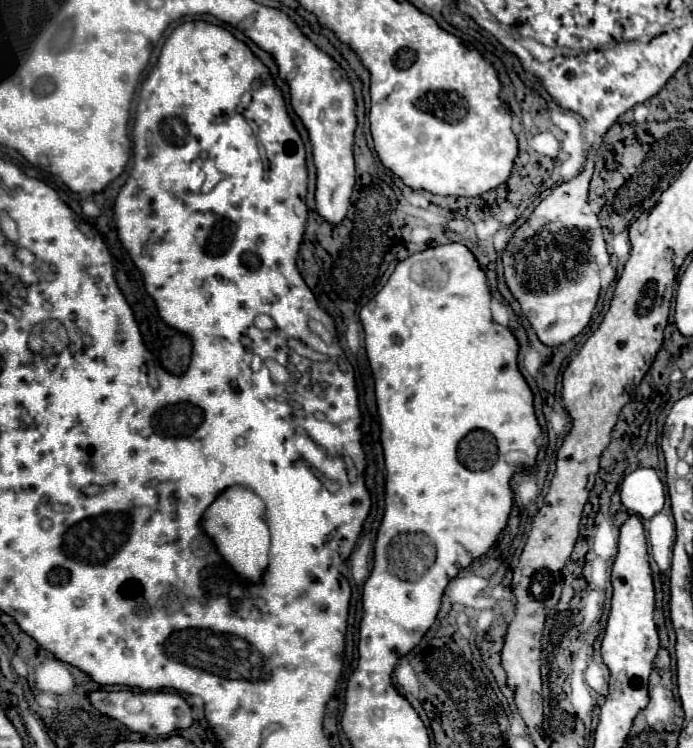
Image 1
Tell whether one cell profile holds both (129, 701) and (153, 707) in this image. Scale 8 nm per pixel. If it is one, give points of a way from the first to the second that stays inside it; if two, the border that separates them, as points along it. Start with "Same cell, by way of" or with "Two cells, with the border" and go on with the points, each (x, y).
Same cell, by way of (142, 697)

